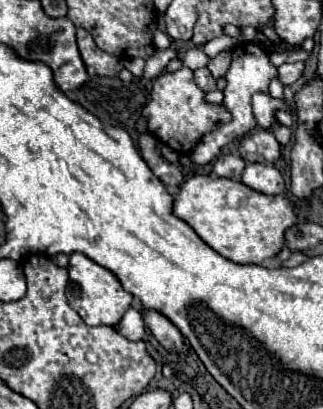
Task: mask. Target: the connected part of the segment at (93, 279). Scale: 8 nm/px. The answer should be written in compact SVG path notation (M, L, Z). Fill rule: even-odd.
M82 253L70 255L68 271L70 271L70 281L66 287L66 299L68 299L70 307L82 317L82 321L86 325L112 325L112 327L118 325L122 315L132 305L132 295L128 291L124 291L118 277Z

